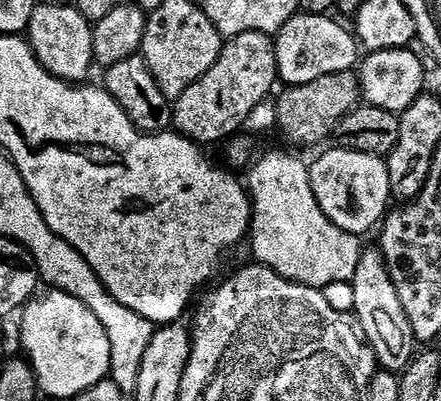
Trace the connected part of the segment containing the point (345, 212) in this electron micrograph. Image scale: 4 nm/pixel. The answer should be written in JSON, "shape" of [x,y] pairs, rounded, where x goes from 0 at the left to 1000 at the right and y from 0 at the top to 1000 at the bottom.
{"shape":[[[753,364],[746,379],[705,401],[703,426],[712,494],[757,564],[816,594],[823,579],[839,576],[859,549],[873,546],[884,519],[880,499],[891,496],[891,484],[880,411],[864,392]]]}

